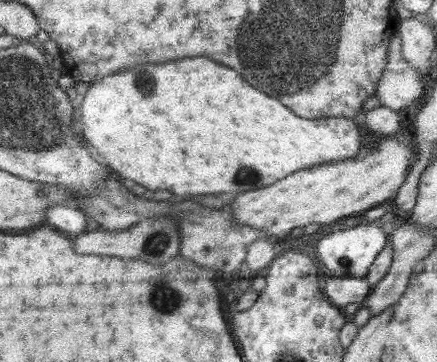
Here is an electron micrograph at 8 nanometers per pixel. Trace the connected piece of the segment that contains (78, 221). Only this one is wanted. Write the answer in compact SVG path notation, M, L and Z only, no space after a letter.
M56 204L49 206L45 211L46 223L59 232L71 238L76 238L86 232L87 215L78 208Z

